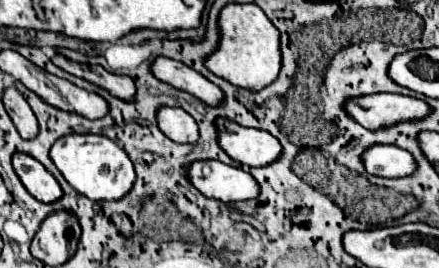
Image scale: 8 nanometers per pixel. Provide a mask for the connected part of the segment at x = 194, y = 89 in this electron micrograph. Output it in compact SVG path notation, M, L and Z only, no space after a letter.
M156 57L152 61L152 73L158 77L162 83L168 83L180 91L186 91L206 105L218 105L222 101L222 91L204 79L200 73L190 69L188 65L168 59L168 57Z

